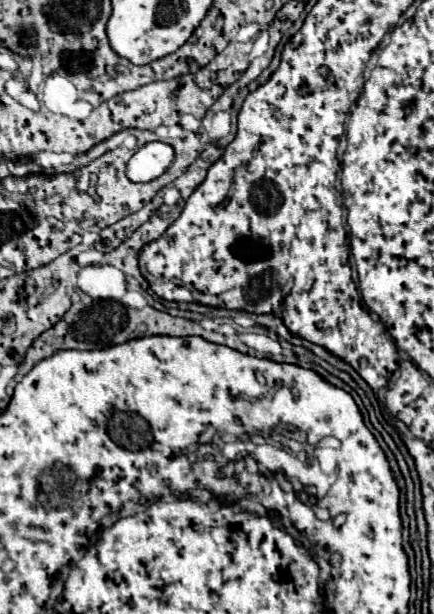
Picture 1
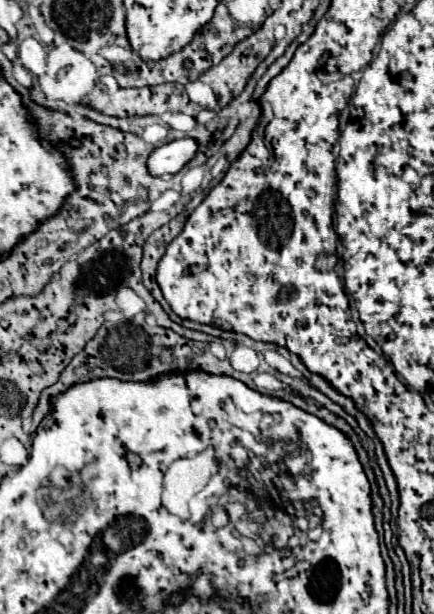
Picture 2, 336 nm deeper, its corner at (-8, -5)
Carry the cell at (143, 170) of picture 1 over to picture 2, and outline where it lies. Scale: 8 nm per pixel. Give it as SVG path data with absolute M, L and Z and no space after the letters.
M192 137L176 139L154 149L148 159L148 171L154 177L178 173L198 151L198 141Z

